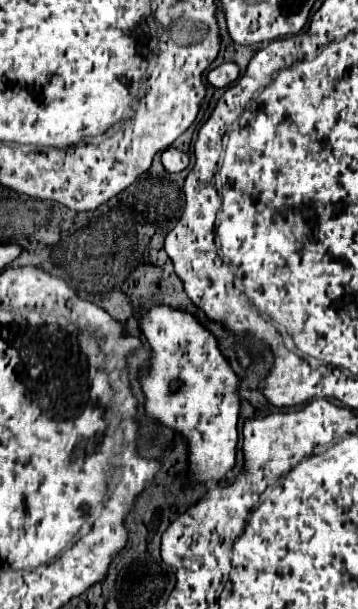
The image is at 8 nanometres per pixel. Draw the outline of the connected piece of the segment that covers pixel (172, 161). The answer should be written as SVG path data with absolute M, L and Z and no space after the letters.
M166 148L162 152L162 164L168 172L182 172L188 166L188 156L182 150Z

